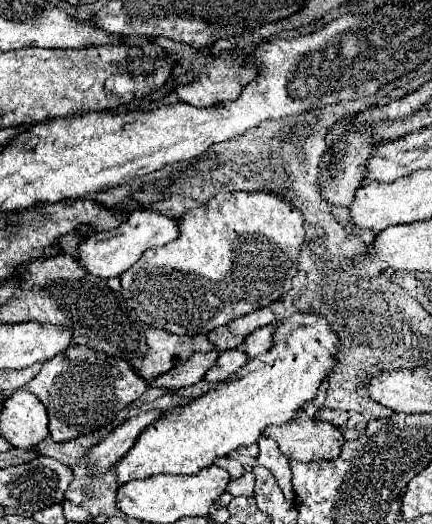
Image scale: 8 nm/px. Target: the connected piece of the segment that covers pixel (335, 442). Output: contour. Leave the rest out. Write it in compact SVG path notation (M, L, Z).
M303 410L295 420L283 426L269 426L267 436L273 438L289 460L319 462L335 460L345 442L341 430L329 422L319 422Z

